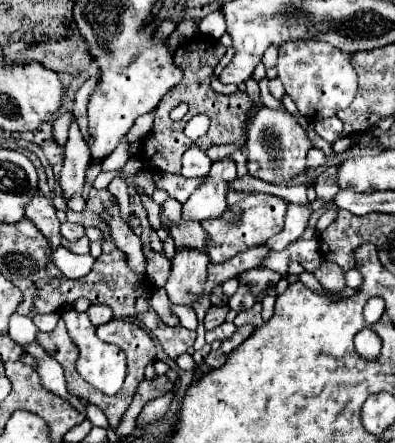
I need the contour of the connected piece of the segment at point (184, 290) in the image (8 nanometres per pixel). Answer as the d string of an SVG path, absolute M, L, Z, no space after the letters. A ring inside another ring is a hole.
M177 251L165 291L171 303L193 307L203 299L209 257L199 251Z

